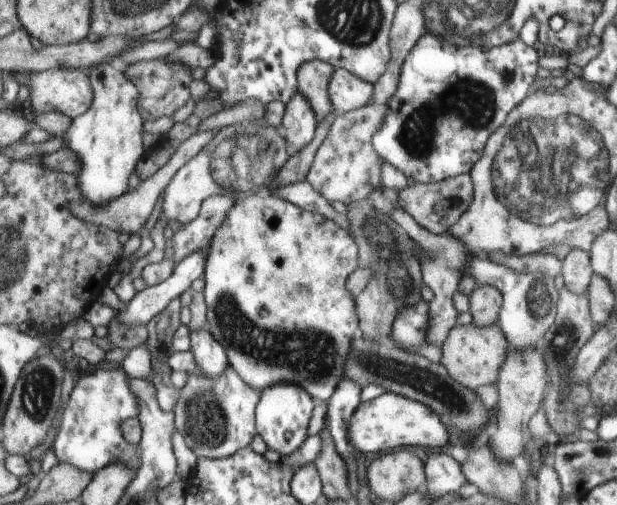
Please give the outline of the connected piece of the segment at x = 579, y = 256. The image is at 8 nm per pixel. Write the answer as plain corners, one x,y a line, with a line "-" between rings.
573,248
562,260
564,286
571,292
582,294
587,291
594,271
590,254
581,248

